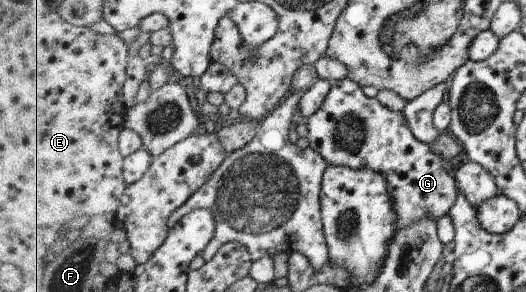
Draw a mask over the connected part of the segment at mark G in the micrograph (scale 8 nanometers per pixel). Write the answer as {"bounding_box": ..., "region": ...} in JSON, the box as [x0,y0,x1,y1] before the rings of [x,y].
{"bounding_box":[305,77,459,238],"region":[[[348,77],[333,83],[332,90],[328,93],[324,104],[320,106],[320,110],[309,116],[305,122],[308,128],[306,137],[309,139],[310,147],[322,153],[330,165],[340,165],[354,170],[368,168],[386,176],[386,180],[392,184],[392,196],[396,214],[398,214],[398,226],[396,226],[394,238],[402,228],[416,224],[426,216],[440,222],[454,208],[458,200],[459,188],[455,176],[452,176],[446,168],[445,159],[436,153],[431,145],[418,140],[418,137],[410,130],[403,112],[386,108],[377,96],[369,98],[364,94],[361,84]]]}

